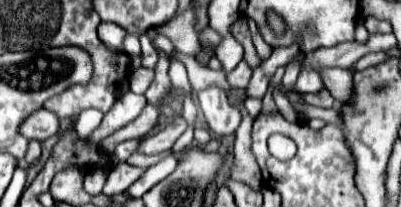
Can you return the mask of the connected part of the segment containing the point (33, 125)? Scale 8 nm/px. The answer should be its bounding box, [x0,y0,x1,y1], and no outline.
[20,109,60,141]

